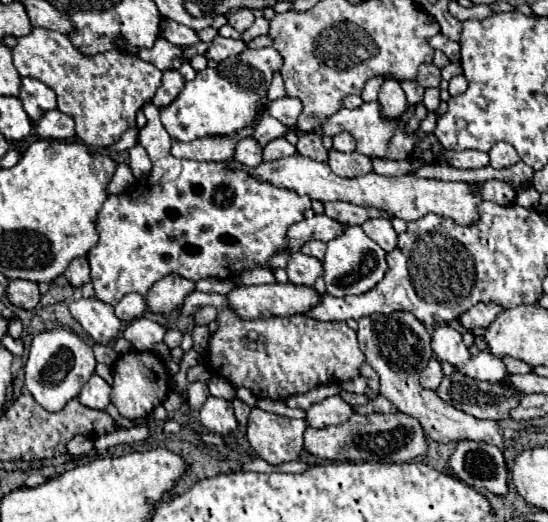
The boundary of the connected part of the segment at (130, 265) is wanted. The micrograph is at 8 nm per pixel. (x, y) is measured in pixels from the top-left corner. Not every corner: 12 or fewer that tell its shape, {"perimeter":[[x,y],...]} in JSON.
{"perimeter":[[144,104],[146,182],[88,252],[116,306],[170,272],[266,268],[308,196],[178,160]]}

